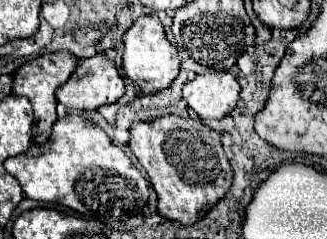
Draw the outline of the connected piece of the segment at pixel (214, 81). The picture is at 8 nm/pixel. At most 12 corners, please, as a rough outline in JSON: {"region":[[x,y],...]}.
{"region":[[231,72],[203,74],[183,86],[201,120],[219,120],[237,106]]}

